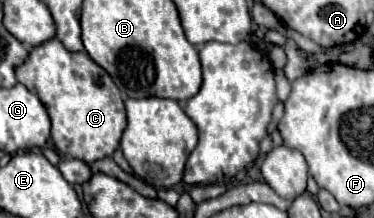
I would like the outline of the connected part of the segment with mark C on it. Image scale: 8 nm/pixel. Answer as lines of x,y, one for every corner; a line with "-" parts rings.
50,38
34,46
28,58
16,66
16,80
44,104
52,120
52,140
60,154
88,164
114,154
126,128
124,100
110,74
86,52
70,52
58,38

